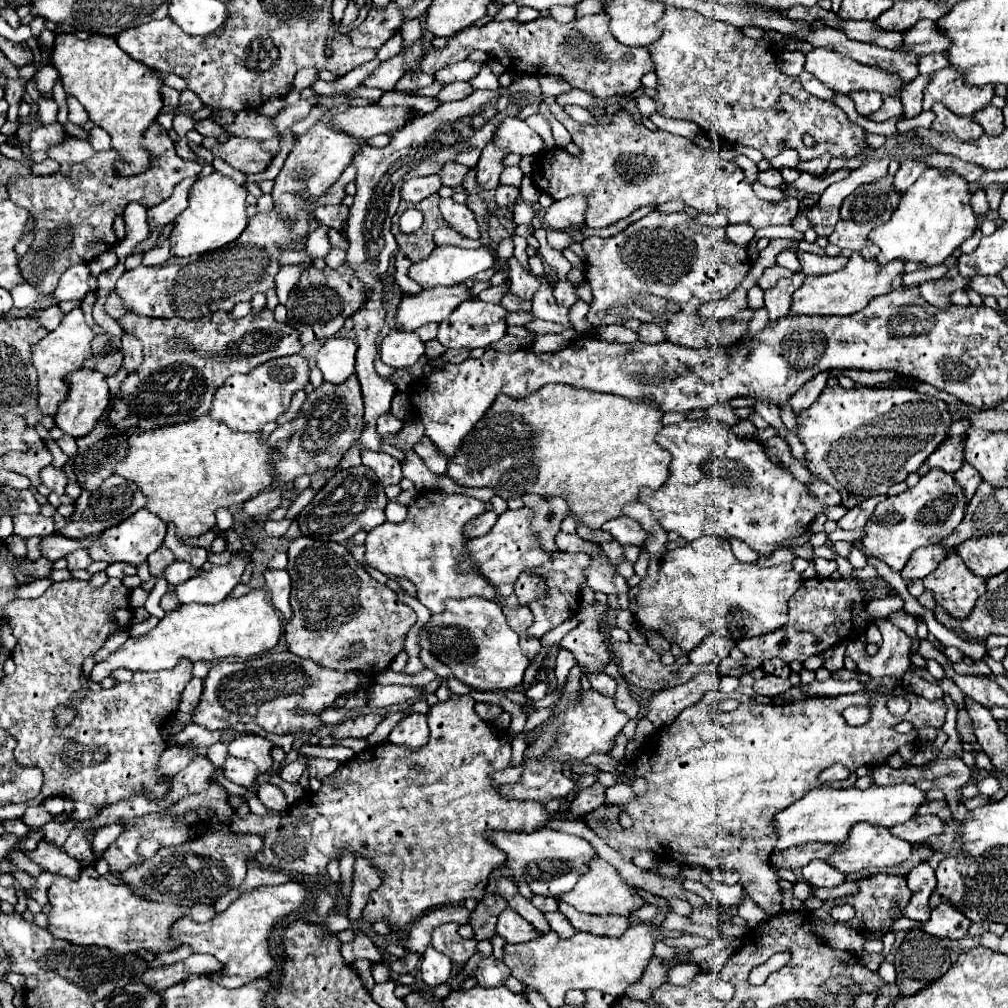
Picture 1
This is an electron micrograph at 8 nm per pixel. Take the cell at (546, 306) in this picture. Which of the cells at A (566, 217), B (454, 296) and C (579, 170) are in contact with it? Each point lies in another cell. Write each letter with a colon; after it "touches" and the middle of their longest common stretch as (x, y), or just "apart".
A: apart
B: apart
C: apart

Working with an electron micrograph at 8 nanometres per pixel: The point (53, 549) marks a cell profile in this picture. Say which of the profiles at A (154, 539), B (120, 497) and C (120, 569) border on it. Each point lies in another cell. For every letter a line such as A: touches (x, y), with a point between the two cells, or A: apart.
A: touches (92, 541)
B: touches (75, 538)
C: apart

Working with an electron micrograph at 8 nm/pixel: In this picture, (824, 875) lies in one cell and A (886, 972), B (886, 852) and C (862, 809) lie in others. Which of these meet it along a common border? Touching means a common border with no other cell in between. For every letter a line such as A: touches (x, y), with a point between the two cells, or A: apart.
A: apart
B: touches (835, 869)
C: apart

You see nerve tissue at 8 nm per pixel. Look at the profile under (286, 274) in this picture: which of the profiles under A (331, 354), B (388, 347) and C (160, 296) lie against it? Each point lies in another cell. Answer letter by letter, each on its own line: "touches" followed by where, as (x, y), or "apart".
A: apart
B: apart
C: touches (274, 276)

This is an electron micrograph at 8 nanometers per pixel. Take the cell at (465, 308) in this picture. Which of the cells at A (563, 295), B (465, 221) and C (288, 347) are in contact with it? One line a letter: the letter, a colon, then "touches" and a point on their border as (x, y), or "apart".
A: apart
B: apart
C: apart

